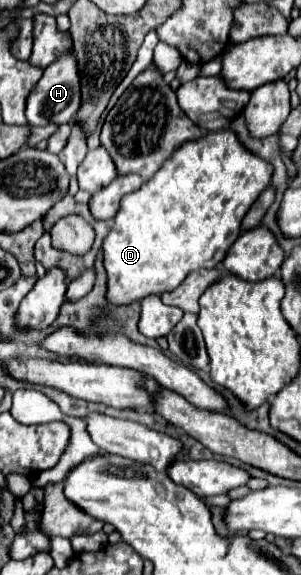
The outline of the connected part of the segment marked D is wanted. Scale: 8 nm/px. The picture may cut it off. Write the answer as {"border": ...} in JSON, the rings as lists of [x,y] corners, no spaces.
{"border":[[[218,130],[200,136],[198,140],[184,142],[164,162],[152,180],[144,182],[140,190],[124,196],[120,210],[114,218],[114,228],[104,238],[104,268],[108,272],[108,300],[112,304],[130,304],[150,294],[174,290],[188,272],[198,268],[220,266],[228,248],[240,236],[242,218],[254,200],[272,182],[274,166],[252,154],[236,136],[234,130]]]}

